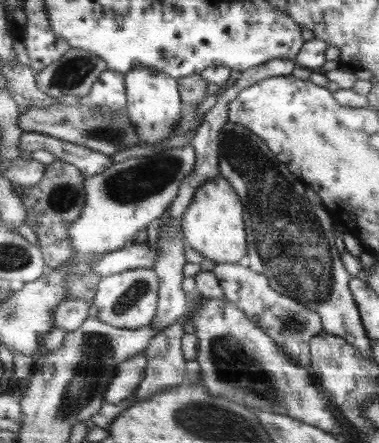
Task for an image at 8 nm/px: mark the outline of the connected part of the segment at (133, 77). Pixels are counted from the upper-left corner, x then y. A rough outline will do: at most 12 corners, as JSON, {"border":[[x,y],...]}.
{"border":[[156,69],[124,79],[140,145],[170,138],[184,104],[177,79]]}

